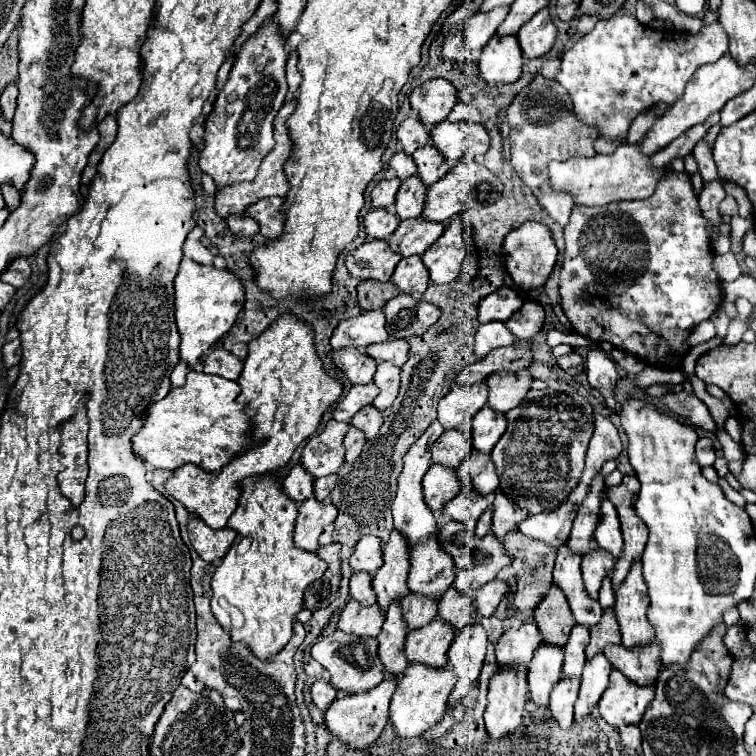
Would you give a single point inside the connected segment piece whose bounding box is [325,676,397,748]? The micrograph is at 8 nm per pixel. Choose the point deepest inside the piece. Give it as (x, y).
(357, 719)

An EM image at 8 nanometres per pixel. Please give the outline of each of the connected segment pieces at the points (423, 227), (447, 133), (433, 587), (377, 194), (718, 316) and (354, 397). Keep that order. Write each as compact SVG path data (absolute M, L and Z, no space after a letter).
M423 218L401 220L399 228L389 238L389 246L401 256L423 254L445 230L441 222L427 222Z
M443 120L431 130L431 138L435 148L445 156L445 158L461 158L467 152L465 144L465 130L469 128L467 122L449 122Z
M437 536L411 550L411 570L407 586L415 594L429 594L441 598L441 594L455 580L455 564L451 556L439 546Z
M383 178L371 192L371 200L373 200L373 206L375 208L391 208L393 202L395 202L395 194L401 186L401 180L399 178Z
M717 310L713 316L711 316L711 322L714 323L715 329L719 336L725 336L727 334L727 326L729 326L729 316L723 312L723 310Z
M375 382L363 384L363 386L351 386L351 390L337 402L333 410L333 418L337 422L351 422L353 414L359 412L363 406L371 404L377 394L379 394L379 388L375 386Z

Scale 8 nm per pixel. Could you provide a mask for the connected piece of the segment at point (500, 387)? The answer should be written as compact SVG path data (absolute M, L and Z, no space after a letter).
M517 370L513 372L513 376L491 374L487 378L489 404L499 412L507 412L519 406L519 402L523 400L523 396L527 396L531 388L531 382L533 382L533 376L529 370Z

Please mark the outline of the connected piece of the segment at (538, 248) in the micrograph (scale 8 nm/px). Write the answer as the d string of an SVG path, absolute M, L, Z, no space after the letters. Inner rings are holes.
M525 222L505 236L503 256L505 256L505 268L511 274L513 282L521 290L531 290L531 288L539 288L547 282L547 278L555 266L555 260L557 260L557 246L545 224Z

